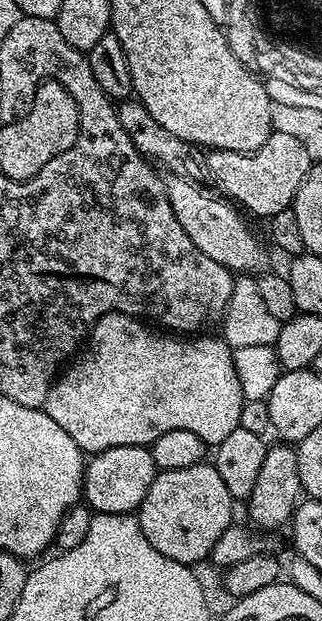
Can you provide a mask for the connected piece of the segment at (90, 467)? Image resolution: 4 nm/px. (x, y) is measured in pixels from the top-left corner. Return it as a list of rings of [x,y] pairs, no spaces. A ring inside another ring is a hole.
[[[141,444],[116,446],[103,452],[96,452],[86,460],[86,477],[82,479],[82,496],[85,503],[95,513],[124,514],[129,512],[134,514],[144,502],[154,477],[159,471],[160,469],[154,464],[149,447]]]

